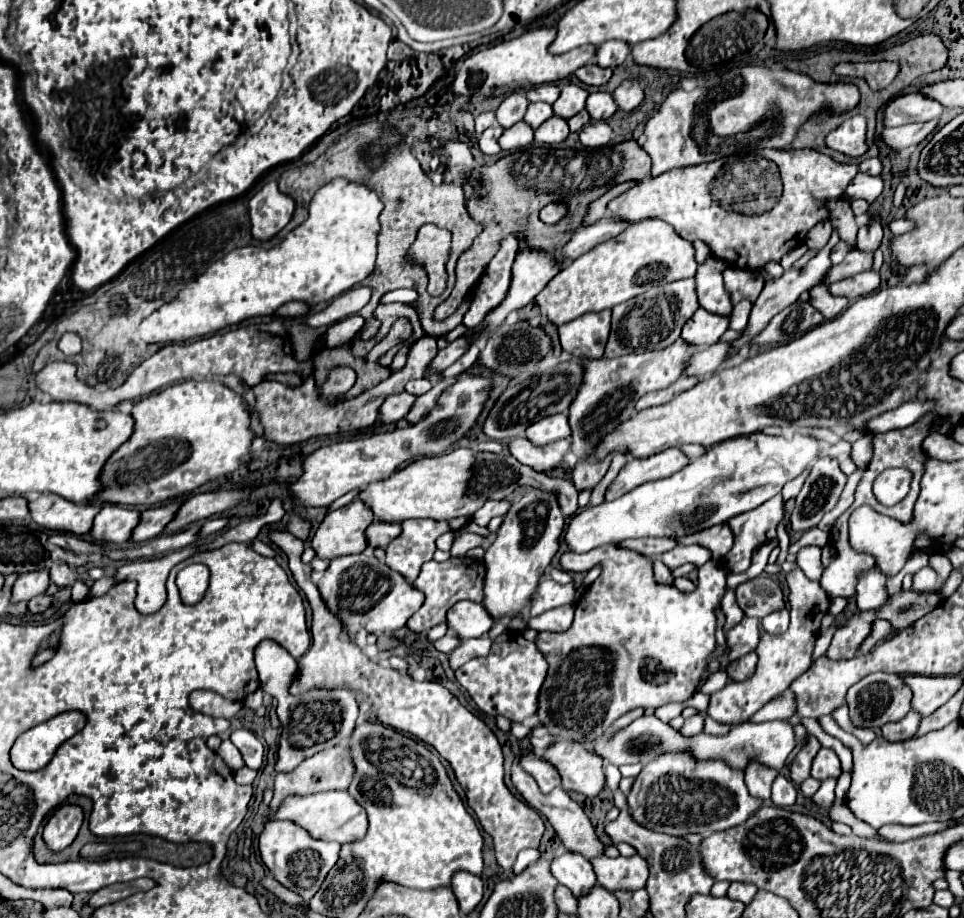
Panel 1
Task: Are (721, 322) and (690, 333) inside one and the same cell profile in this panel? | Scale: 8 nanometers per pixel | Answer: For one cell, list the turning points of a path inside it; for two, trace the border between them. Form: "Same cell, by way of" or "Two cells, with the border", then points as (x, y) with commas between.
Same cell, by way of (717, 330)

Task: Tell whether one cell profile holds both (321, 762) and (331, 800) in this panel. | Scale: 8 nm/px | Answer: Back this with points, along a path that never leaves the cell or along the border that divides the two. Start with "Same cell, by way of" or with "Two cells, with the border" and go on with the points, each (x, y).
Two cells, with the border (271, 815), (275, 813), (275, 810), (282, 804), (282, 801), (286, 797), (289, 797), (293, 794), (302, 796), (331, 790), (347, 790)

